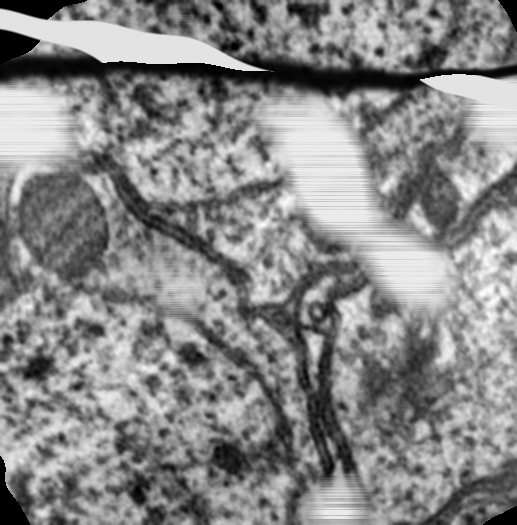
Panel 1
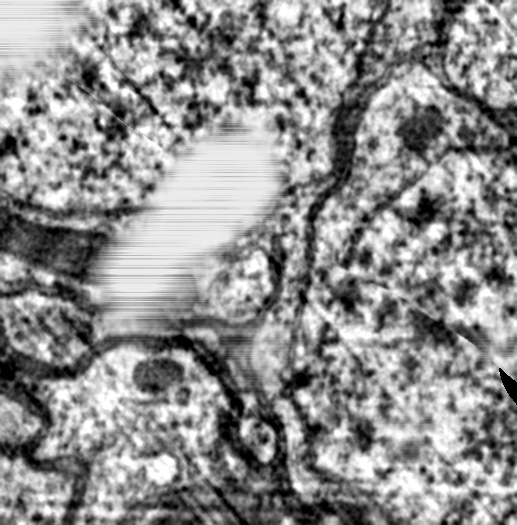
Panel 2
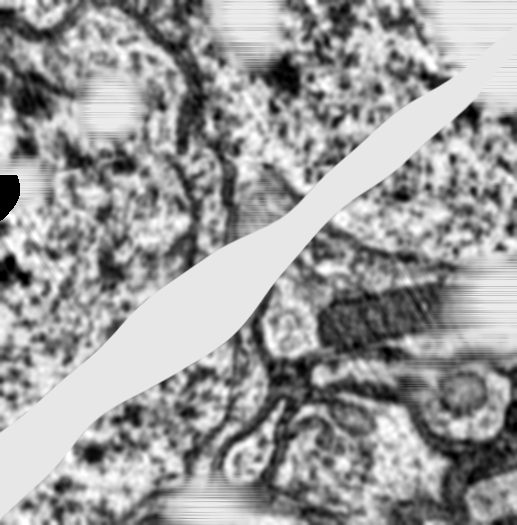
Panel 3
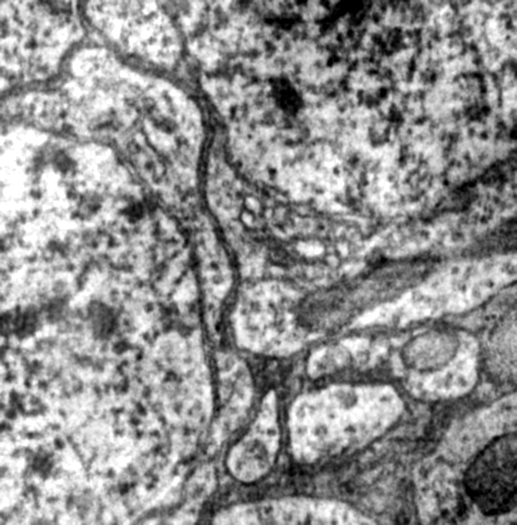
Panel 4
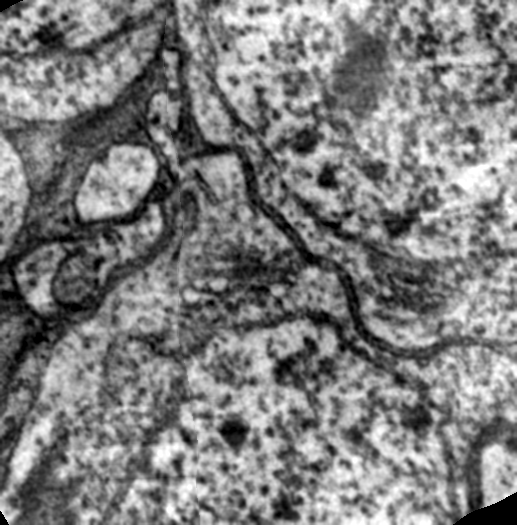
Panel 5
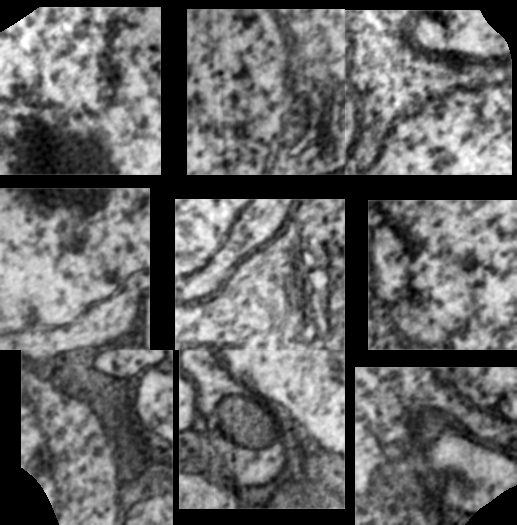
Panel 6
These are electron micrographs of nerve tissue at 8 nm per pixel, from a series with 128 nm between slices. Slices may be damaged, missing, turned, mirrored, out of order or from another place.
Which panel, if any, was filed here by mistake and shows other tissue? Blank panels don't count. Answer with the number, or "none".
none

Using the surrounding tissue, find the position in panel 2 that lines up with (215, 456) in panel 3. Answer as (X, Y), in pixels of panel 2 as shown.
(286, 440)

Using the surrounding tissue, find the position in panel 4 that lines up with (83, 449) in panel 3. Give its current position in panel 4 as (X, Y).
(73, 461)

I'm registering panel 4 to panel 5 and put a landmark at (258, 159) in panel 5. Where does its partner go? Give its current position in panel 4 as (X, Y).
(216, 333)

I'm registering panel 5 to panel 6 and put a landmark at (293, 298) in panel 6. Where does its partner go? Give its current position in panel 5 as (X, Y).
(244, 273)

